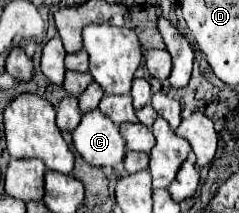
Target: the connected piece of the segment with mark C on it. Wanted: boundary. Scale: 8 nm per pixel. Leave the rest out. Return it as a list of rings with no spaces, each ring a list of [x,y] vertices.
[[[98,109],[84,113],[78,129],[72,131],[74,147],[94,167],[116,167],[124,161],[126,143],[108,117]]]

